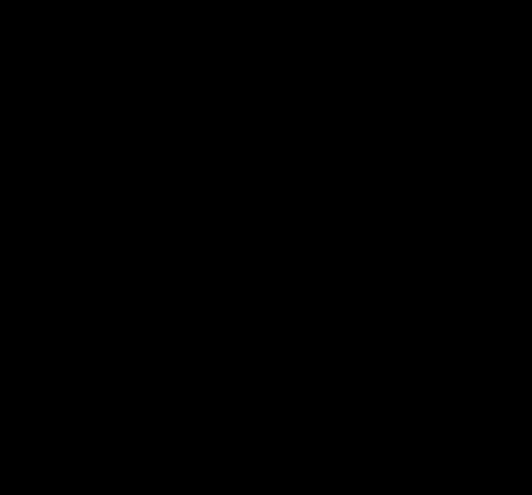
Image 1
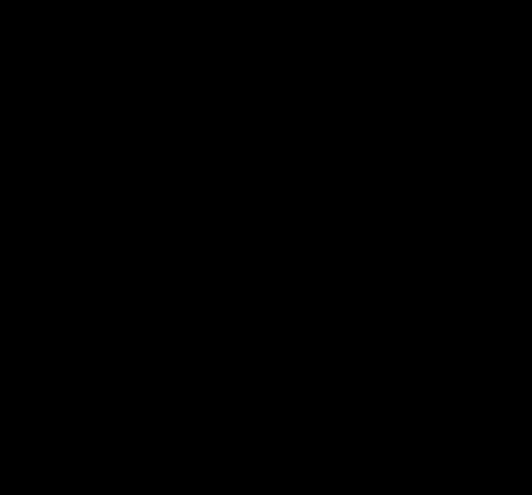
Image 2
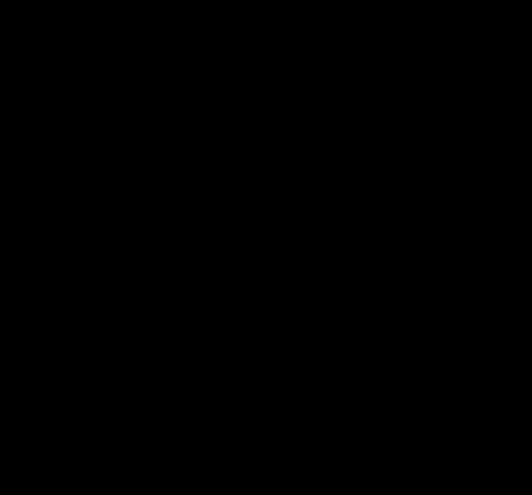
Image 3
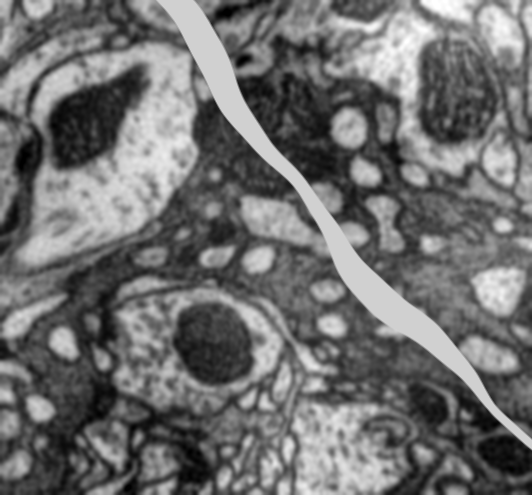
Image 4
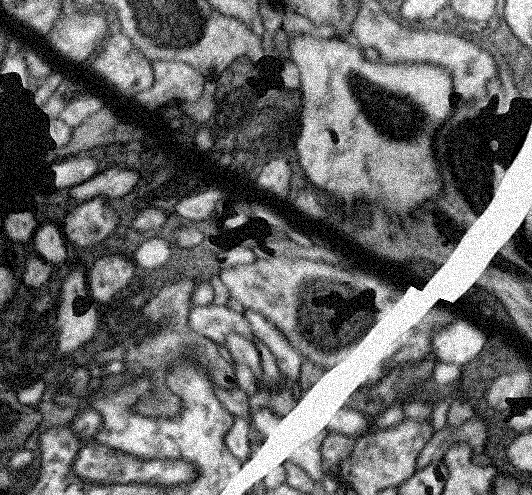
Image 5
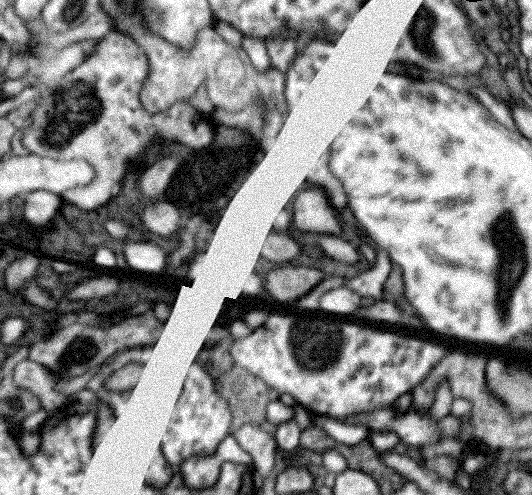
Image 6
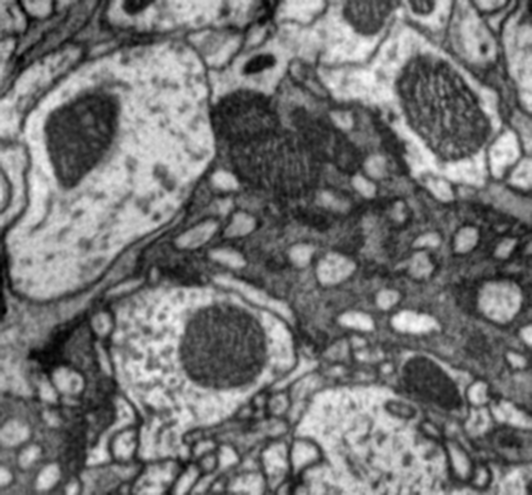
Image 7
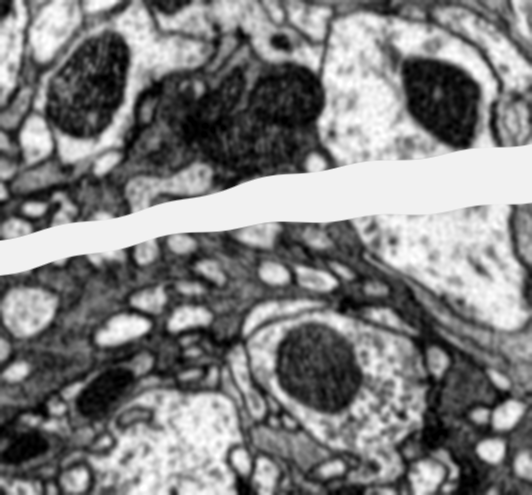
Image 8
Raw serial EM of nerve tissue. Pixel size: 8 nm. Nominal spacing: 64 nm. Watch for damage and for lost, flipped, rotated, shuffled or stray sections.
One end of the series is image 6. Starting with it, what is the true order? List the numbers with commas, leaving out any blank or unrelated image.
6, 7, 8, 4, 5

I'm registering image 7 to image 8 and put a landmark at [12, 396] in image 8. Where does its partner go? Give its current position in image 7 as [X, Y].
[516, 386]

